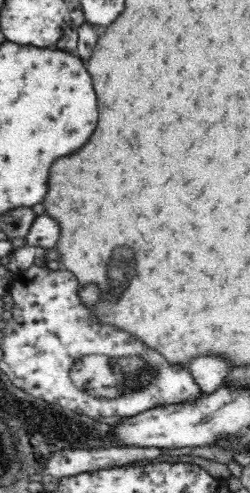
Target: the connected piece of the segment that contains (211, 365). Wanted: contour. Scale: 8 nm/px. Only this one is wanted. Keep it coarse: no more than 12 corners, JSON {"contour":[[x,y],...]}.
{"contour":[[195,358],[189,370],[202,394],[217,392],[231,367],[220,358]]}

